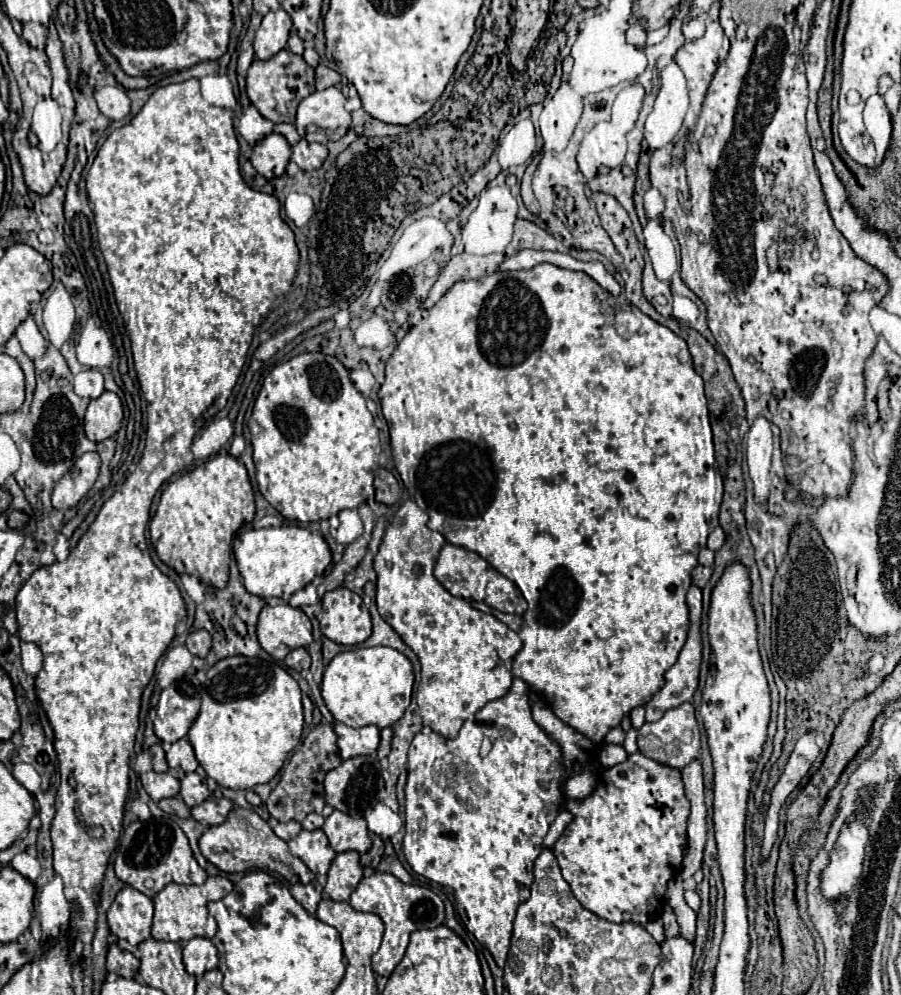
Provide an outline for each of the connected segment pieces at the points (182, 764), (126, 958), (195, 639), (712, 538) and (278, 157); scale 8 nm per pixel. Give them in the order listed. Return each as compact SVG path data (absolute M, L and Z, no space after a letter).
M186 738L170 744L166 748L166 758L168 758L168 766L174 772L180 772L180 774L194 772L198 768L198 760L194 756L194 748Z
M118 944L110 946L108 958L106 958L106 970L108 972L114 972L122 978L134 978L138 968L140 968L140 962L134 954L130 954L128 950L122 950Z
M199 629L196 632L192 632L188 638L186 638L186 648L194 654L194 656L200 656L204 658L208 654L212 645L212 637L208 634L208 630Z
M718 526L718 528L714 528L714 530L710 532L710 536L708 536L708 548L710 548L710 550L720 550L722 544L724 544L724 530Z
M272 132L260 142L256 142L250 156L250 162L256 168L256 172L266 178L282 176L288 160L290 160L290 144L278 132Z

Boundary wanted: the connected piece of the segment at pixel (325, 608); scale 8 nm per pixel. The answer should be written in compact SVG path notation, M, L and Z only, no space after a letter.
M346 586L324 594L318 620L322 634L338 644L360 644L372 632L370 614L362 598Z

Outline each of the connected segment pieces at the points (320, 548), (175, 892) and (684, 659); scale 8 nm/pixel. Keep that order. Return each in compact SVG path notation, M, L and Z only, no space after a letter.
M278 526L278 528L250 528L250 530L242 530L236 538L234 538L234 558L238 562L238 570L242 574L244 580L244 588L260 598L282 598L288 600L294 592L302 590L308 582L312 582L316 576L320 576L328 564L330 564L330 548L326 544L326 540L322 538L322 534L312 532L308 528L302 526Z
M210 876L204 884L168 884L154 898L154 918L152 918L152 938L170 942L188 942L190 938L202 936L212 938L216 934L216 920L208 914L206 904L214 898L224 898L230 894L234 884L226 876Z
M690 586L688 594L686 594L686 604L688 604L688 612L690 612L690 632L688 632L688 640L678 656L678 662L664 674L666 684L654 694L654 698L646 704L646 722L656 722L664 716L666 710L676 708L684 702L690 702L694 696L694 690L698 686L698 672L700 672L700 660L702 660L702 644L700 644L700 616L702 616L702 592L696 586Z

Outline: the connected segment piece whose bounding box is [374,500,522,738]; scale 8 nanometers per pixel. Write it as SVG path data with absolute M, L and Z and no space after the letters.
M408 500L400 510L390 518L386 534L380 546L380 552L374 560L374 570L378 574L378 612L380 616L402 636L402 640L414 650L422 664L422 680L418 686L418 708L424 720L424 726L430 726L436 734L444 738L456 738L462 724L472 718L488 702L502 698L512 686L512 660L522 648L520 636L510 630L504 622L492 614L472 608L466 600L452 596L436 578L434 564L440 554L440 548L446 544L440 532L434 532L426 526L428 514L416 506L414 500Z

